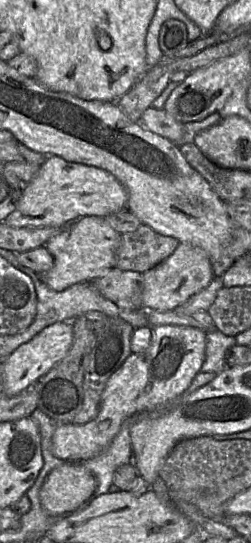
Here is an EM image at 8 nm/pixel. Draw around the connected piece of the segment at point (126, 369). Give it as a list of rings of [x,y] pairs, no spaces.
[[[160,325],[152,327],[151,332],[149,348],[143,353],[132,353],[109,378],[95,419],[85,424],[56,424],[52,436],[55,457],[74,462],[92,459],[109,446],[127,418],[139,413],[161,412],[181,398],[201,370],[207,332],[186,325]]]

